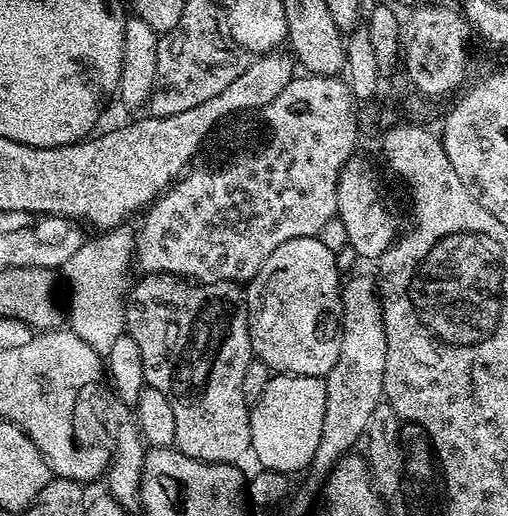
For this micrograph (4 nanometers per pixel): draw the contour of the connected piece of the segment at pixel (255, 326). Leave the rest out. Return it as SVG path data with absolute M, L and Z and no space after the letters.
M307 236L282 242L246 284L253 357L276 374L325 377L338 361L341 287L336 253L319 238Z

